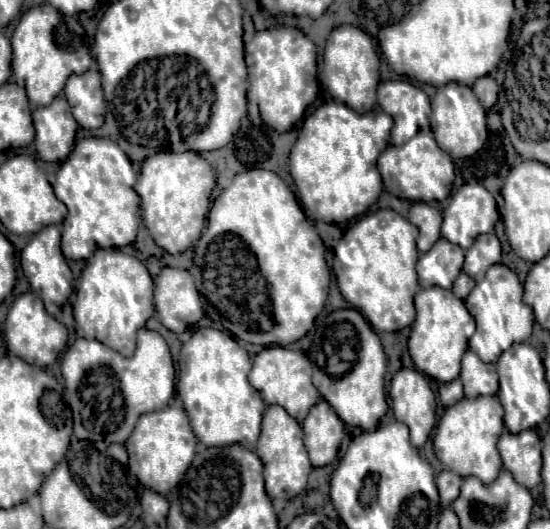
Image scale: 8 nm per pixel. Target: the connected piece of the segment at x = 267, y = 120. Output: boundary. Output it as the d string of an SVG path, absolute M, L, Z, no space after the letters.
M297 29L259 31L245 45L245 63L249 69L249 91L257 97L263 123L279 133L291 131L305 117L305 109L319 91L315 43Z

